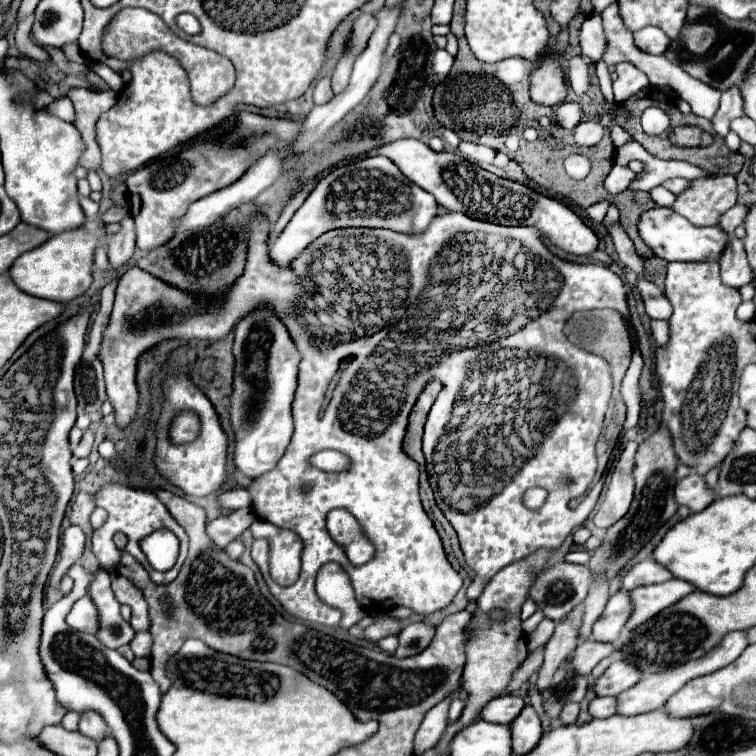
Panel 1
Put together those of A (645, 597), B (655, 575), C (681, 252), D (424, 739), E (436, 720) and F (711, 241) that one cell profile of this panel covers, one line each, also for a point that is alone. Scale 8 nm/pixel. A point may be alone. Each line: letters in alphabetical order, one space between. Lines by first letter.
A
B
C F
D E

